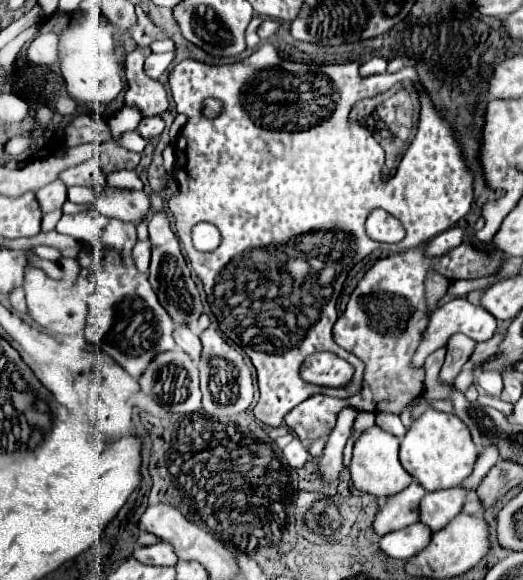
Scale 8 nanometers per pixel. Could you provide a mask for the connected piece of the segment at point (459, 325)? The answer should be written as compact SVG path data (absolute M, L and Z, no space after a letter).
M454 298L454 300L450 300L448 304L436 308L436 310L432 312L430 322L428 322L428 328L426 328L426 332L422 334L422 340L420 340L420 344L418 344L418 350L416 350L414 356L412 356L412 366L414 366L414 368L422 366L424 360L426 360L426 356L432 354L434 350L442 348L442 346L446 344L446 340L448 340L452 334L456 334L456 332L462 332L462 334L470 336L472 340L476 340L476 342L486 342L486 340L490 340L490 338L496 334L496 320L494 320L494 316L488 316L488 312L486 312L482 306L470 304L466 298Z

